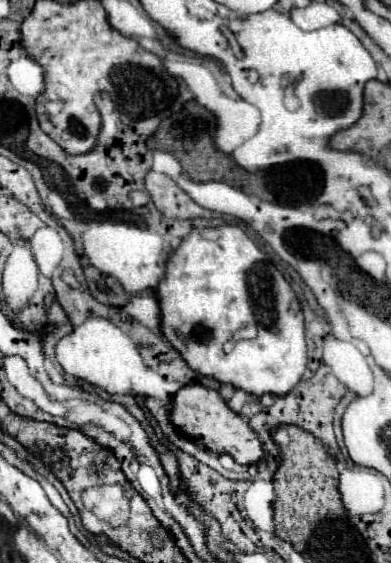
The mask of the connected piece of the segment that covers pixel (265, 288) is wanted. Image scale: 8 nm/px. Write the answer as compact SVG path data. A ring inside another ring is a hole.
M220 225L220 227L202 227L202 229L194 229L186 239L182 239L182 243L178 245L178 249L172 251L172 255L168 257L166 261L166 277L158 283L156 287L156 295L158 295L158 305L160 305L160 317L162 317L162 323L160 323L160 331L162 335L168 339L168 343L186 359L186 363L200 375L206 375L206 377L214 377L216 381L220 383L230 383L234 385L236 389L242 389L246 393L252 393L252 395L264 395L264 393L274 393L274 395L282 395L282 393L288 393L302 377L304 369L306 369L306 341L304 341L304 317L302 317L302 309L300 309L300 303L296 301L296 295L292 291L292 287L286 283L286 279L282 277L282 273L264 257L264 253L256 247L256 243L236 225ZM244 327L256 327L258 333L254 339L244 339L244 341L238 341L234 345L232 351L224 351L224 345L226 341L230 341L234 337L236 331L244 329Z

